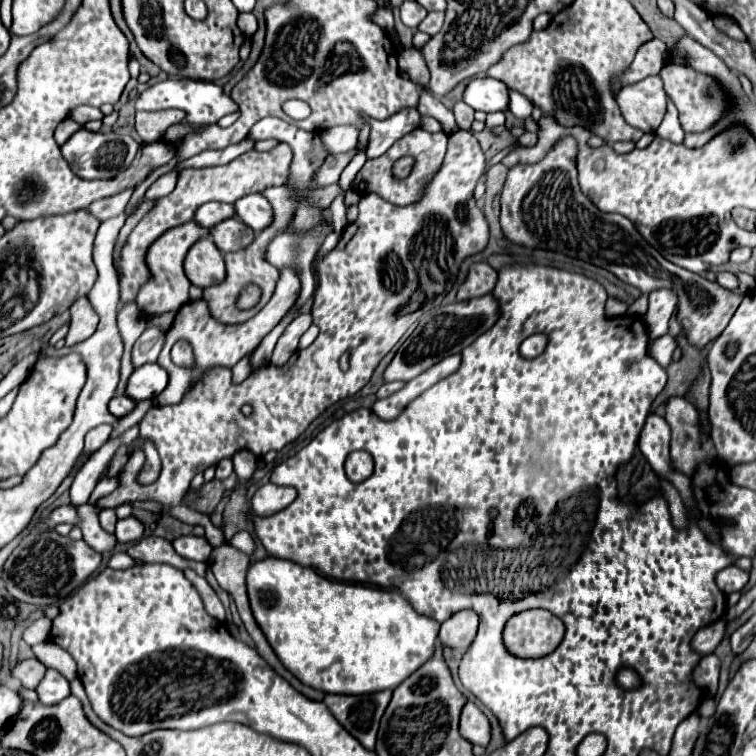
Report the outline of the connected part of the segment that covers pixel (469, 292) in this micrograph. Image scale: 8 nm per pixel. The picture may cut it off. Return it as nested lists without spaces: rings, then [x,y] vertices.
[[[477,262],[469,268],[469,274],[457,292],[457,300],[471,300],[489,294],[495,282],[497,282],[497,272],[487,262]]]

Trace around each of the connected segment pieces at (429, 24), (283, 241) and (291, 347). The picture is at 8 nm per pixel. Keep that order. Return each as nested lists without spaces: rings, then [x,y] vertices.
[[[429,12],[427,18],[419,24],[419,30],[433,36],[433,34],[437,34],[441,30],[441,26],[443,26],[443,12]]]
[[[327,222],[327,224],[313,228],[305,236],[295,236],[295,234],[285,232],[285,234],[279,234],[277,238],[273,238],[265,248],[265,260],[269,264],[273,264],[275,268],[291,266],[299,272],[301,294],[299,294],[297,306],[305,304],[313,294],[313,276],[309,270],[311,260],[331,230],[333,230],[333,226],[331,226],[331,222]]]
[[[310,313],[302,314],[295,318],[289,326],[283,332],[283,336],[279,338],[275,350],[273,350],[273,356],[271,356],[271,364],[275,366],[283,366],[291,354],[297,350],[297,344],[299,344],[299,338],[303,336],[303,332],[312,325],[312,316]]]

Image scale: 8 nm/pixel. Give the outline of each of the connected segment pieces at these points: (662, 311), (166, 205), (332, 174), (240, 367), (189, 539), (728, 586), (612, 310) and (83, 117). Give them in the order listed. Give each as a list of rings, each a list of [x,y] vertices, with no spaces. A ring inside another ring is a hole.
[[[659,288],[649,292],[649,310],[645,314],[645,326],[649,332],[649,348],[653,344],[653,340],[661,338],[667,334],[667,322],[671,318],[671,312],[677,304],[677,294],[673,290],[667,288]]]
[[[279,142],[275,148],[271,148],[267,152],[257,152],[257,150],[245,152],[225,166],[181,170],[175,190],[169,196],[155,200],[155,208],[149,210],[139,220],[139,224],[129,234],[127,244],[123,246],[121,260],[119,260],[119,266],[121,266],[121,302],[135,300],[137,290],[147,280],[149,268],[145,266],[145,254],[147,254],[147,248],[163,232],[193,220],[193,214],[199,208],[199,204],[205,204],[205,202],[229,202],[229,204],[233,204],[237,198],[245,196],[245,194],[257,194],[257,192],[263,192],[265,188],[271,188],[271,186],[283,186],[287,182],[291,158],[293,158],[291,148],[283,142]]]
[[[355,146],[349,154],[335,154],[335,156],[329,156],[325,160],[325,164],[321,166],[321,170],[317,172],[315,176],[315,184],[317,186],[327,186],[327,184],[335,184],[343,172],[343,168],[351,162],[351,158],[361,150],[361,146]]]
[[[247,356],[239,364],[233,366],[233,382],[243,382],[249,374],[251,374],[251,366],[249,366],[249,356]]]
[[[193,534],[177,538],[175,542],[172,542],[172,545],[177,550],[177,554],[181,554],[189,560],[200,562],[207,562],[213,550],[213,546],[207,542],[207,538],[193,536]]]
[[[729,566],[729,568],[723,568],[721,572],[715,574],[715,580],[717,580],[717,586],[725,592],[725,594],[731,594],[731,592],[741,592],[743,586],[749,582],[749,572],[737,568],[737,566]]]
[[[609,298],[607,300],[607,306],[605,306],[605,310],[607,310],[607,314],[609,316],[623,316],[625,312],[627,312],[627,304],[625,302],[621,302],[621,300],[617,300],[617,298]]]
[[[77,106],[77,108],[73,108],[71,110],[71,114],[69,114],[69,118],[71,120],[75,120],[77,124],[85,124],[85,122],[89,122],[89,120],[103,120],[103,114],[101,114],[101,110],[99,108],[89,108],[89,106]]]

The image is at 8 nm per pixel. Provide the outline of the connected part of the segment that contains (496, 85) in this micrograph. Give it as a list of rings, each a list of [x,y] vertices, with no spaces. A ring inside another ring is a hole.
[[[473,78],[463,92],[463,102],[473,110],[505,112],[509,108],[507,86],[493,78]]]

